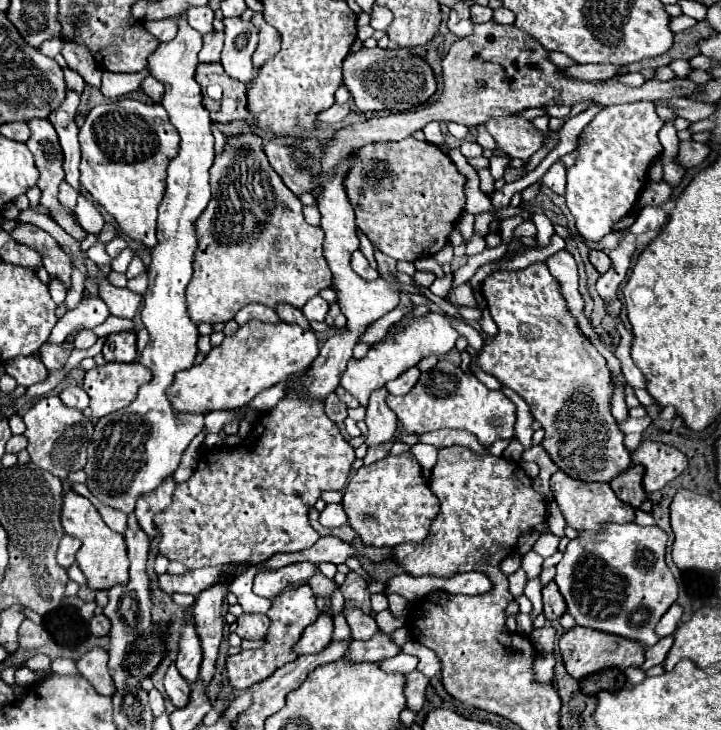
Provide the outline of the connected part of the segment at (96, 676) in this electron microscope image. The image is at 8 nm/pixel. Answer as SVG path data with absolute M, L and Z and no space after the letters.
M95 646L91 652L85 652L83 658L77 660L77 670L93 684L93 688L99 694L111 696L115 692L115 686L109 676L107 662L109 662L109 652L105 648Z

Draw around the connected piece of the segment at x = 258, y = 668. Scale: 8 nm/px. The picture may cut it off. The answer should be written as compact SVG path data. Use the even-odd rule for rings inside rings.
M303 584L299 588L291 588L291 590L281 592L273 600L273 606L267 612L267 616L271 620L271 628L269 628L269 632L265 636L265 642L267 644L263 644L263 648L259 648L259 650L241 650L239 654L227 658L227 674L229 674L229 680L239 690L245 690L245 688L253 686L255 682L261 682L261 680L269 678L271 672L275 672L283 664L293 662L297 658L293 654L291 646L299 640L299 634L303 632L303 628L309 626L309 624L313 624L317 620L315 596L313 596L311 588L307 584Z

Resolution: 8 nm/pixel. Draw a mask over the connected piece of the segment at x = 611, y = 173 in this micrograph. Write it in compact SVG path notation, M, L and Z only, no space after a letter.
M631 102L631 104L619 104L619 106L607 106L603 108L581 132L583 144L579 148L579 158L575 166L567 170L567 206L571 214L575 216L577 232L591 242L601 242L603 236L607 236L613 226L631 212L631 208L637 202L637 196L641 188L647 184L647 168L649 162L663 150L659 144L659 130L663 122L655 114L655 106L651 102Z

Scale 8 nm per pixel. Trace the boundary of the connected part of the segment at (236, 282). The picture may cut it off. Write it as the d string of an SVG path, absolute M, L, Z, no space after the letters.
M253 132L231 138L225 144L225 152L215 156L211 166L211 202L199 216L199 222L195 222L199 244L193 260L193 278L187 288L189 316L197 326L231 320L251 302L259 302L273 310L281 302L303 308L309 298L331 286L331 270L327 268L327 260L323 260L323 230L305 222L299 198L287 192L279 174L269 166L261 144L261 136Z

